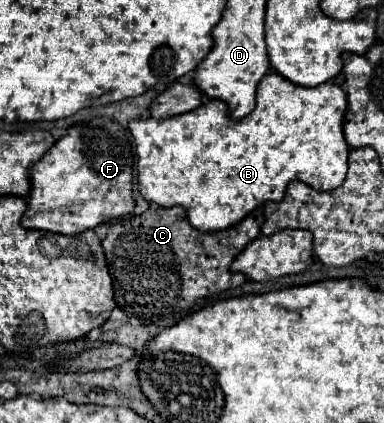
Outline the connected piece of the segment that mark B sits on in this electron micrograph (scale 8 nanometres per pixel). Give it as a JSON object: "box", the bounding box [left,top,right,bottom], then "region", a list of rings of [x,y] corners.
{"box":[128,73,348,231],"region":[[[268,73],[258,85],[256,109],[240,121],[226,117],[226,103],[206,101],[198,109],[170,119],[136,119],[128,129],[138,155],[140,195],[160,207],[180,205],[186,209],[190,225],[198,231],[222,231],[240,223],[266,201],[280,201],[290,181],[308,183],[318,191],[338,187],[348,171],[348,143],[342,135],[342,115],[346,113],[346,95],[334,83],[300,87],[278,73]]]}

